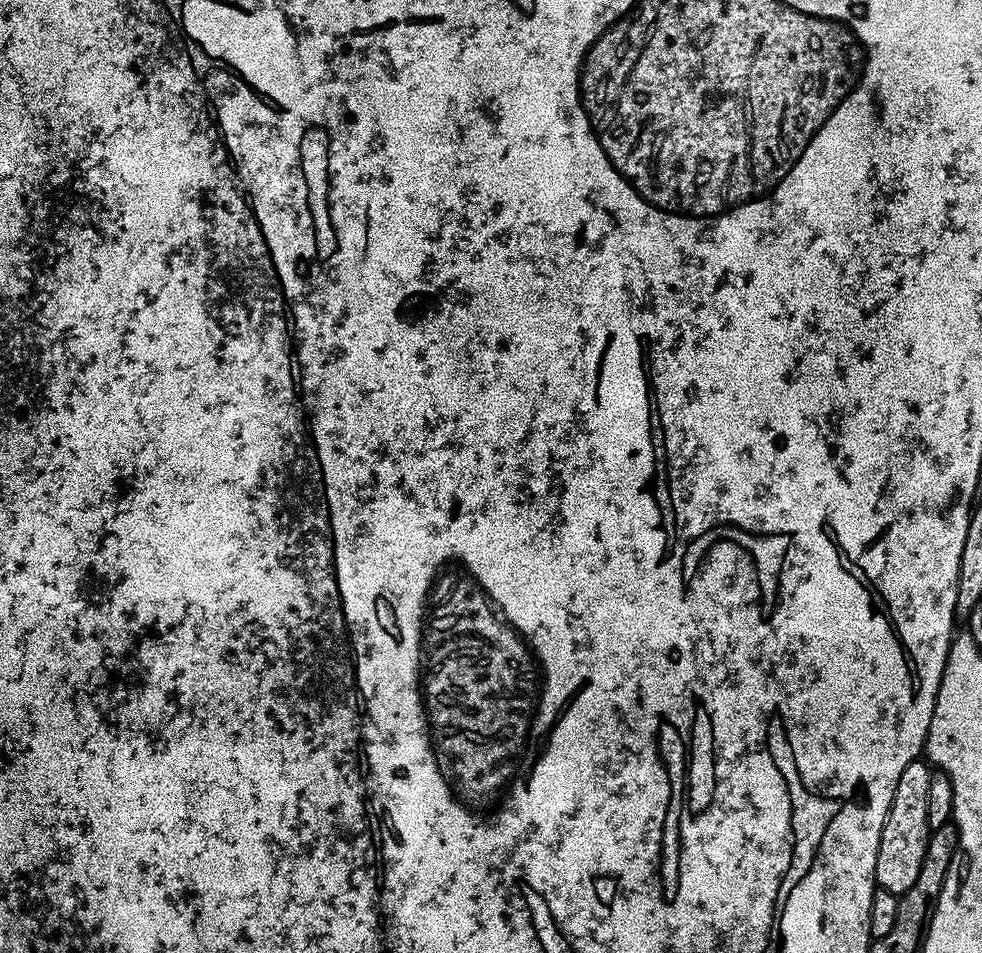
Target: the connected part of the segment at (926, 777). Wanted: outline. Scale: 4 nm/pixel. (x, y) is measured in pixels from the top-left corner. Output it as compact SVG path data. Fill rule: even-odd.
M923 759L910 762L910 766L902 770L902 778L898 778L898 786L894 790L894 802L882 826L876 863L876 883L879 887L890 890L890 894L896 897L910 890L910 886L914 886L918 879L918 870L922 870L922 858L926 854L930 835L926 818L926 793L930 791L932 773L933 769Z

